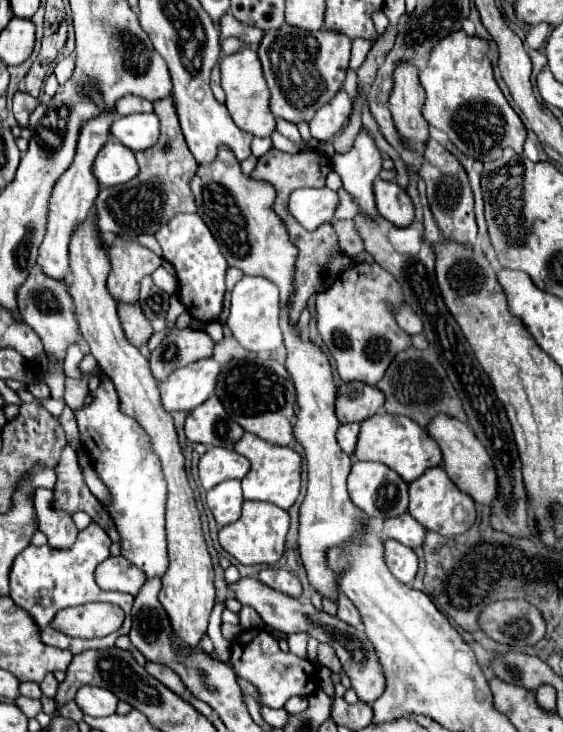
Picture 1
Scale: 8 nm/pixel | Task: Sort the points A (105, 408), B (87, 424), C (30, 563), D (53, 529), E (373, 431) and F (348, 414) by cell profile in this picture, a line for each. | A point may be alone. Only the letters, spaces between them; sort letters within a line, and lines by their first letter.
A B
C
D
E
F

